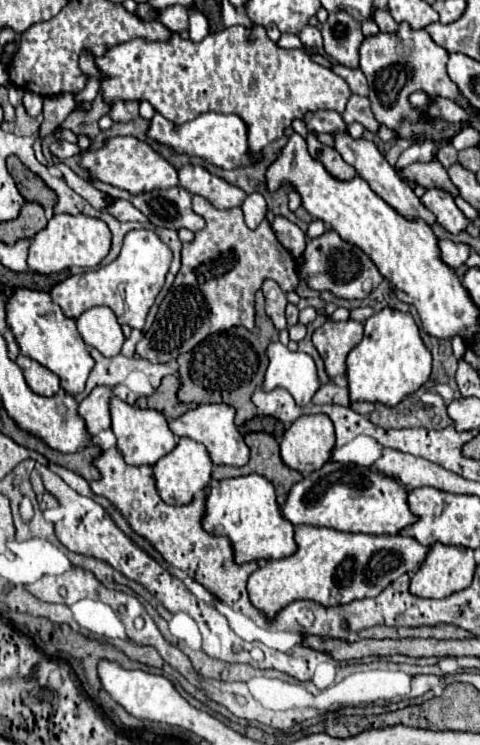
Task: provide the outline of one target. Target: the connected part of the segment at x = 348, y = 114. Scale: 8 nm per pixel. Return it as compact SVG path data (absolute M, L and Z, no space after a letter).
M353 94L349 98L349 102L347 102L345 112L341 116L343 116L345 124L348 125L353 124L353 122L359 122L371 132L377 132L377 128L379 128L379 122L373 118L373 112L369 110L369 100L363 98L363 96Z

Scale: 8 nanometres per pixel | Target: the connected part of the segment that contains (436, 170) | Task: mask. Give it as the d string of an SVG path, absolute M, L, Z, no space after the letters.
M433 160L433 162L429 162L429 164L413 162L413 164L409 164L409 166L407 166L403 172L399 172L399 174L407 176L409 180L417 182L417 184L423 186L423 188L441 188L441 190L445 190L445 192L451 194L451 196L459 196L457 186L449 180L447 170L445 170L437 160Z

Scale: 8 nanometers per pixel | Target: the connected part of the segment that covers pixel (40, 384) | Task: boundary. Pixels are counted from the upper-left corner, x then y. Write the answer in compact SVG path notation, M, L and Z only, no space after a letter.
M5 336L5 338L7 338L7 346L9 346L9 358L19 364L19 368L25 374L25 380L27 380L29 388L33 392L41 394L41 396L53 396L53 394L57 394L61 390L57 374L53 374L51 370L47 370L45 366L41 366L33 358L23 356L13 336Z

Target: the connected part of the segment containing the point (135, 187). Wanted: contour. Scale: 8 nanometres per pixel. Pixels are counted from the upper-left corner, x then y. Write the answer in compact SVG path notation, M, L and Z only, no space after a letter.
M79 134L77 138L79 138L77 144L81 148L79 166L87 170L89 180L99 180L99 182L123 188L133 196L151 192L155 188L171 188L179 184L175 166L169 164L165 158L161 158L147 142L141 142L133 136L115 136L115 138L109 138L101 148L97 148L97 154L95 154L95 150L91 150L93 140L89 136Z

